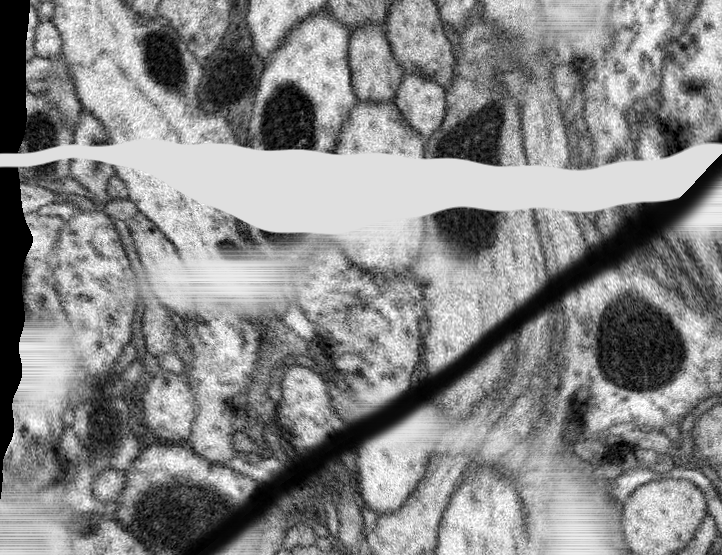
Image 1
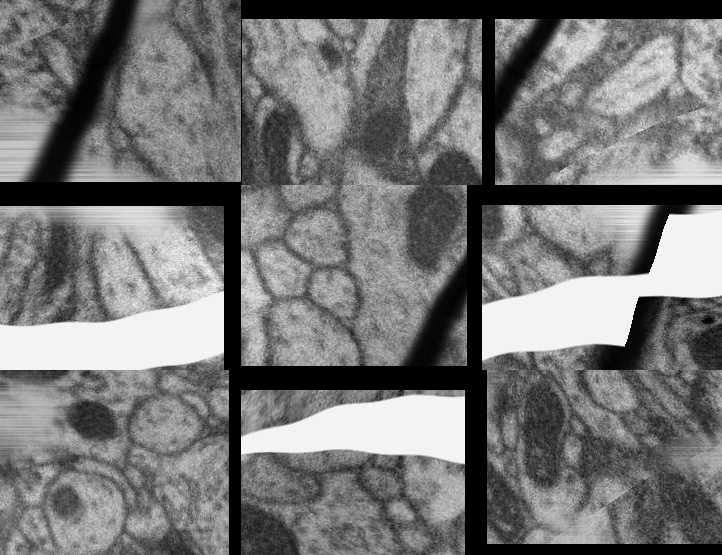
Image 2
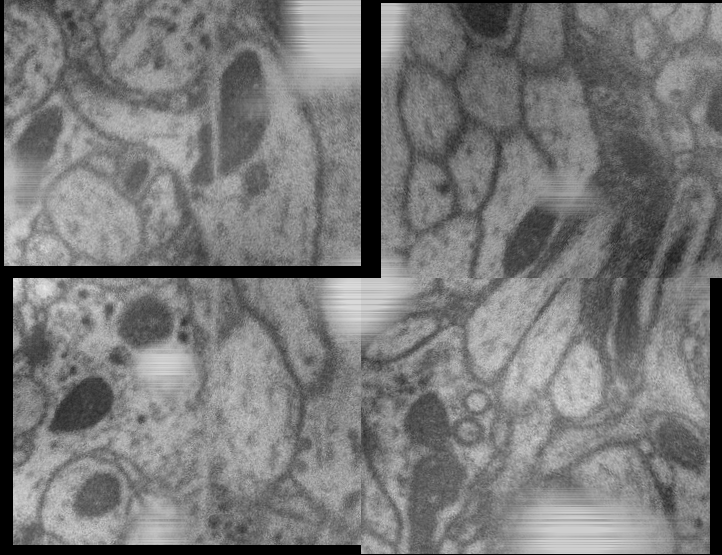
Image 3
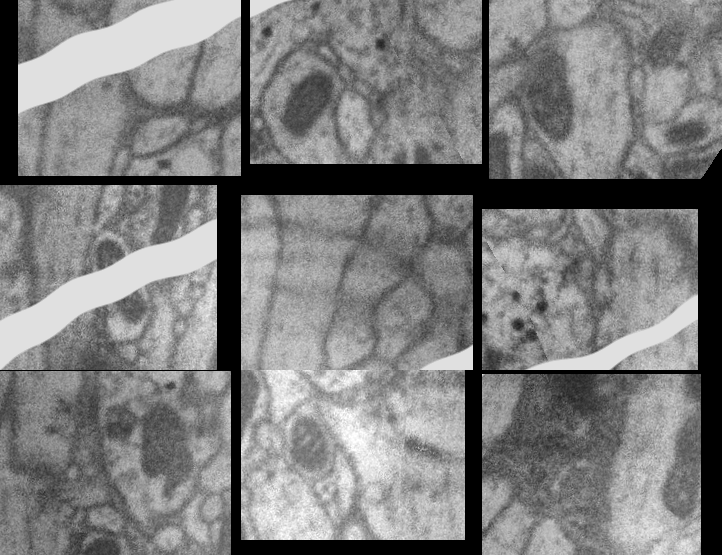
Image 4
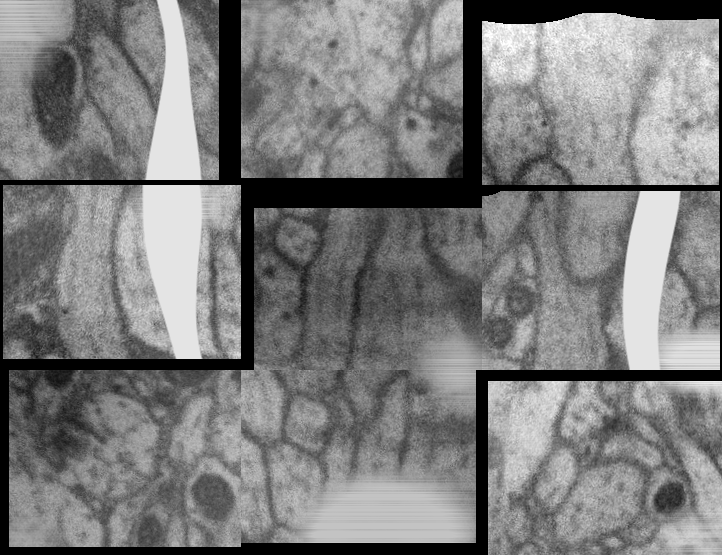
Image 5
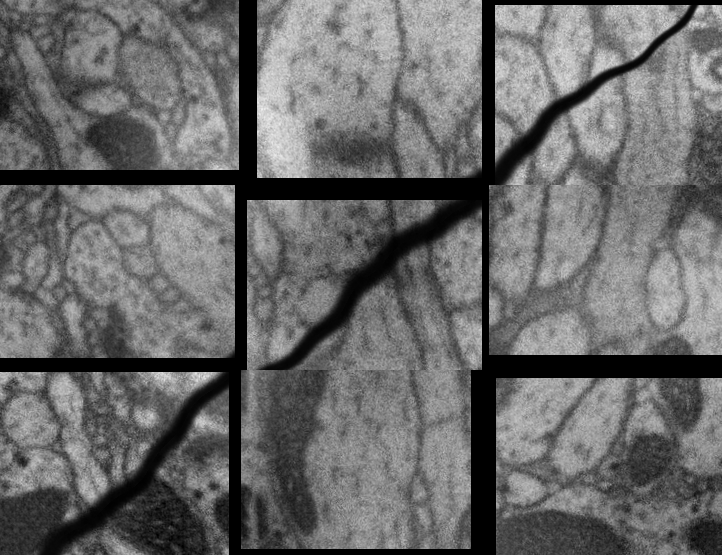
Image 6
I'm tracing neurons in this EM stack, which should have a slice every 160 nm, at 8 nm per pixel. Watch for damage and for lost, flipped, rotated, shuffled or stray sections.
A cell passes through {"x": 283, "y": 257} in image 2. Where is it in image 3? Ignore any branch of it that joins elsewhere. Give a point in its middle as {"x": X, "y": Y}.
{"x": 473, "y": 169}

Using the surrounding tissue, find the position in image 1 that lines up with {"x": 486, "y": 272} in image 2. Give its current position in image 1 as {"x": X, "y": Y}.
{"x": 296, "y": 326}

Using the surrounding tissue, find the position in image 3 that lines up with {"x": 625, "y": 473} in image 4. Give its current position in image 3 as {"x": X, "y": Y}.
{"x": 691, "y": 266}

